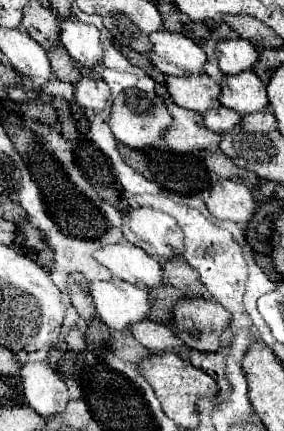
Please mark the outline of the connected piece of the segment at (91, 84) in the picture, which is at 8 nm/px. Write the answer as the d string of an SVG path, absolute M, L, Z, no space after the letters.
M82 75L82 79L74 85L74 89L76 89L76 103L80 107L86 107L94 113L102 113L108 109L110 89L102 79L96 79L92 75Z

